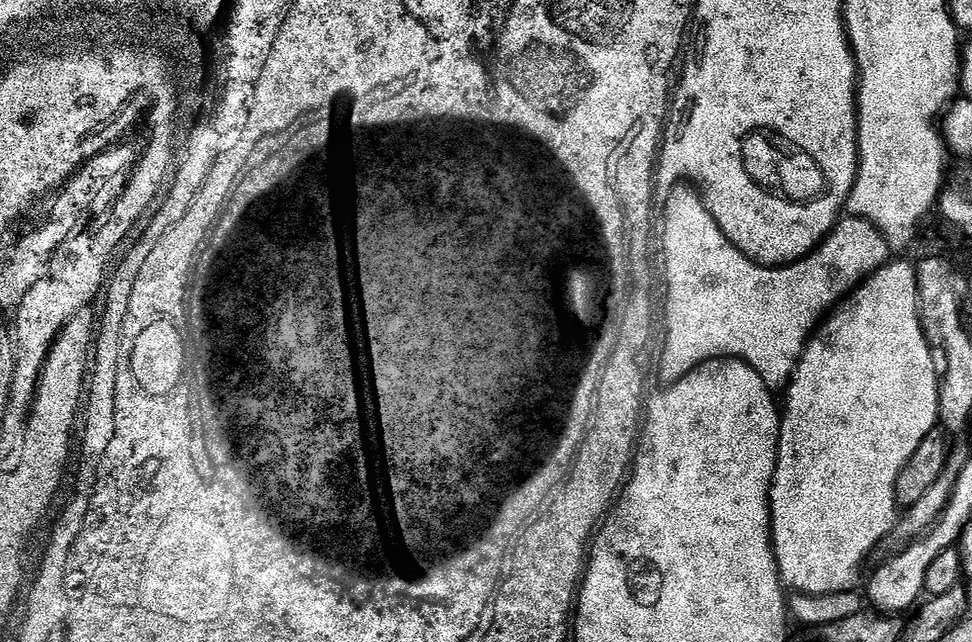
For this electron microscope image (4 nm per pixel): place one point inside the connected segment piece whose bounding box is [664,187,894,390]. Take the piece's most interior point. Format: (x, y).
(724, 304)

